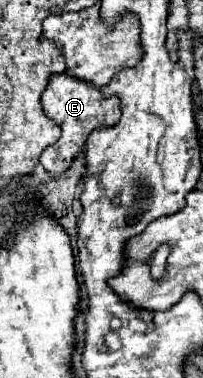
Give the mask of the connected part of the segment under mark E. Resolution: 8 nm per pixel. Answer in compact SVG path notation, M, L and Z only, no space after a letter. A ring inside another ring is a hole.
M67 74L61 76L51 76L47 90L41 96L41 104L45 114L61 128L61 138L57 140L57 144L49 146L43 154L41 154L41 164L43 168L51 174L51 176L61 176L65 174L73 160L79 156L79 152L85 148L85 142L89 138L89 134L101 126L113 126L119 122L121 114L119 114L119 100L115 96L111 98L103 98L101 90L93 88L91 84L71 78Z

